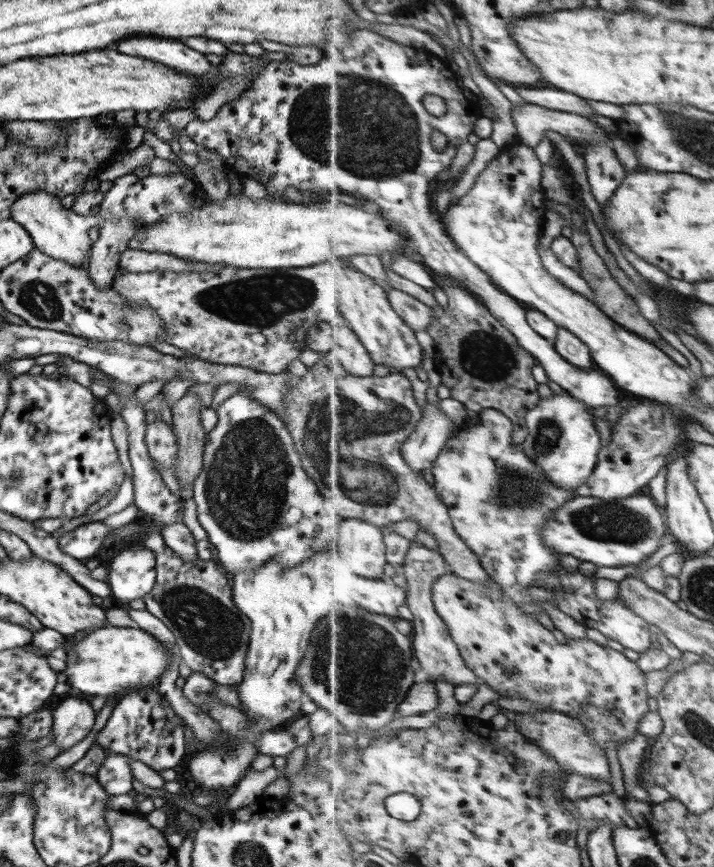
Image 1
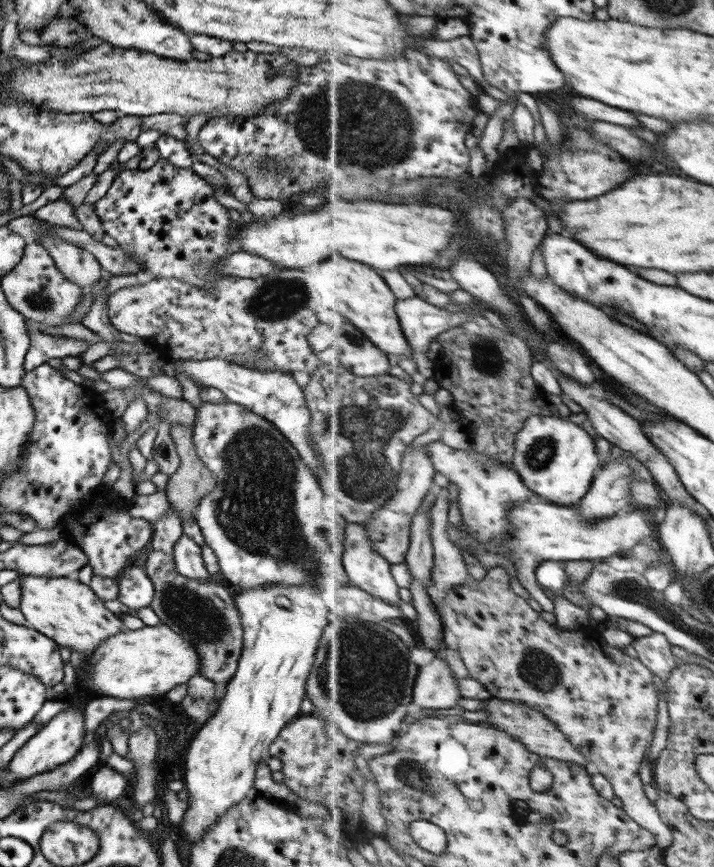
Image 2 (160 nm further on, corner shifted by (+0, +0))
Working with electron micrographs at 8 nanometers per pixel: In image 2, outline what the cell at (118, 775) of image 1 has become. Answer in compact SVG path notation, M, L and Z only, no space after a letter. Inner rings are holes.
M103 763L92 775L87 787L93 797L108 804L123 794L125 786L125 776Z

